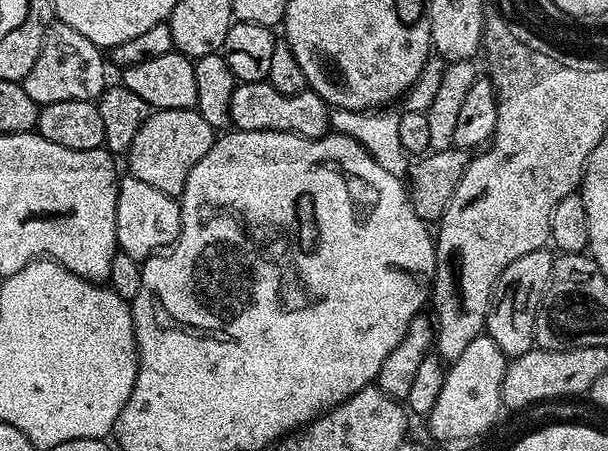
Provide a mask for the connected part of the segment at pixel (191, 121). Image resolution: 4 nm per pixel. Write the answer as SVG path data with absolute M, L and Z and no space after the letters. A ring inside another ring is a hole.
M158 109L149 112L146 123L142 123L142 131L134 135L134 143L130 143L128 148L127 172L142 179L142 183L150 183L150 187L158 187L158 191L179 198L194 163L210 151L213 140L212 125L202 119L197 109Z

